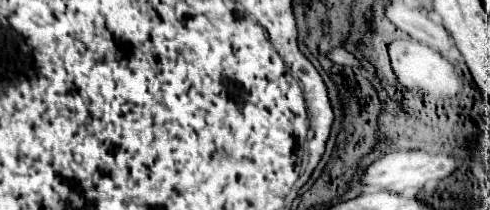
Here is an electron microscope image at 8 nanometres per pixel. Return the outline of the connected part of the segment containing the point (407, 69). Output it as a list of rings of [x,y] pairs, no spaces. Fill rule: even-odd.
[[[395,39],[393,43],[389,43],[389,57],[397,83],[413,95],[421,95],[423,99],[447,99],[457,95],[463,87],[455,67],[435,47],[413,39]]]

